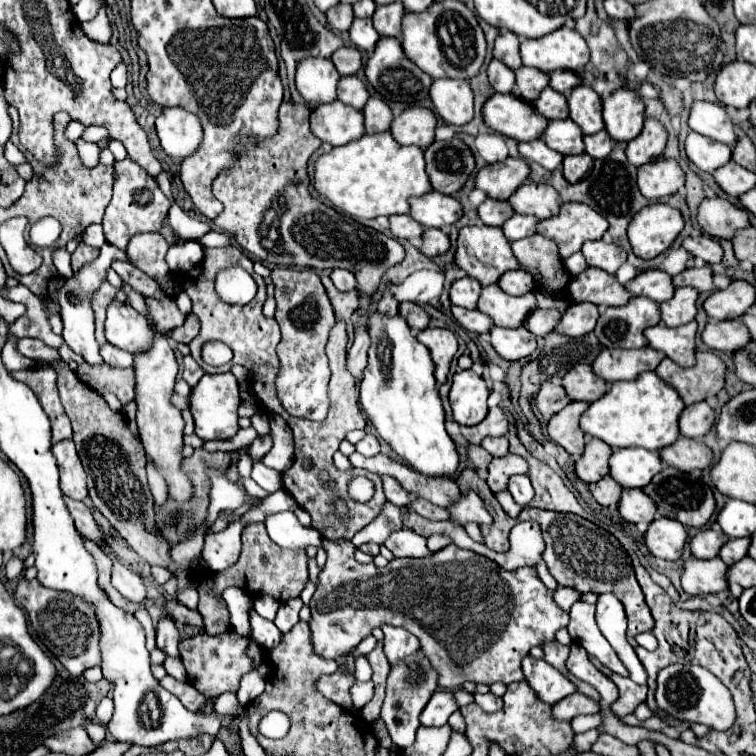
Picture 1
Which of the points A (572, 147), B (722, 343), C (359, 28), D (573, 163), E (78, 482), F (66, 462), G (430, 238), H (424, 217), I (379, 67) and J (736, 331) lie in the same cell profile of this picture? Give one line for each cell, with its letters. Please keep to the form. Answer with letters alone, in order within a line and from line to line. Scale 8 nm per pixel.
A
B J
C
D
E F
G
H
I

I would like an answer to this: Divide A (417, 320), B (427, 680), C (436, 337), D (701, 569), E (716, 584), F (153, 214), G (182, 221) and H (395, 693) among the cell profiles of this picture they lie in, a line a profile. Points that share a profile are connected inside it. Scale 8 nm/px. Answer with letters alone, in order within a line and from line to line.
A
B H
C
D E
F
G

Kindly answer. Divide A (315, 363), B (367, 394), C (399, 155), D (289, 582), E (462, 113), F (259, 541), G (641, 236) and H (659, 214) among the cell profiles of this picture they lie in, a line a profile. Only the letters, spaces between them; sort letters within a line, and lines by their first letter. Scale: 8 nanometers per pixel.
A
B
C
D F
E
G H

